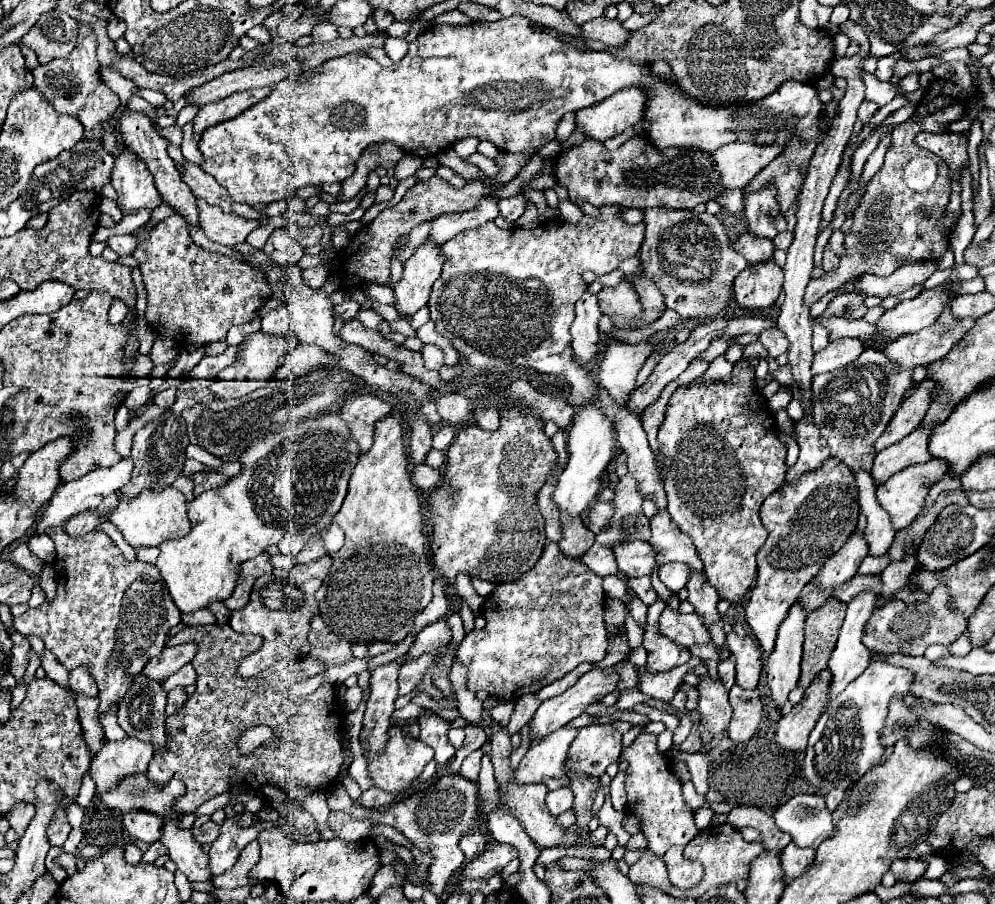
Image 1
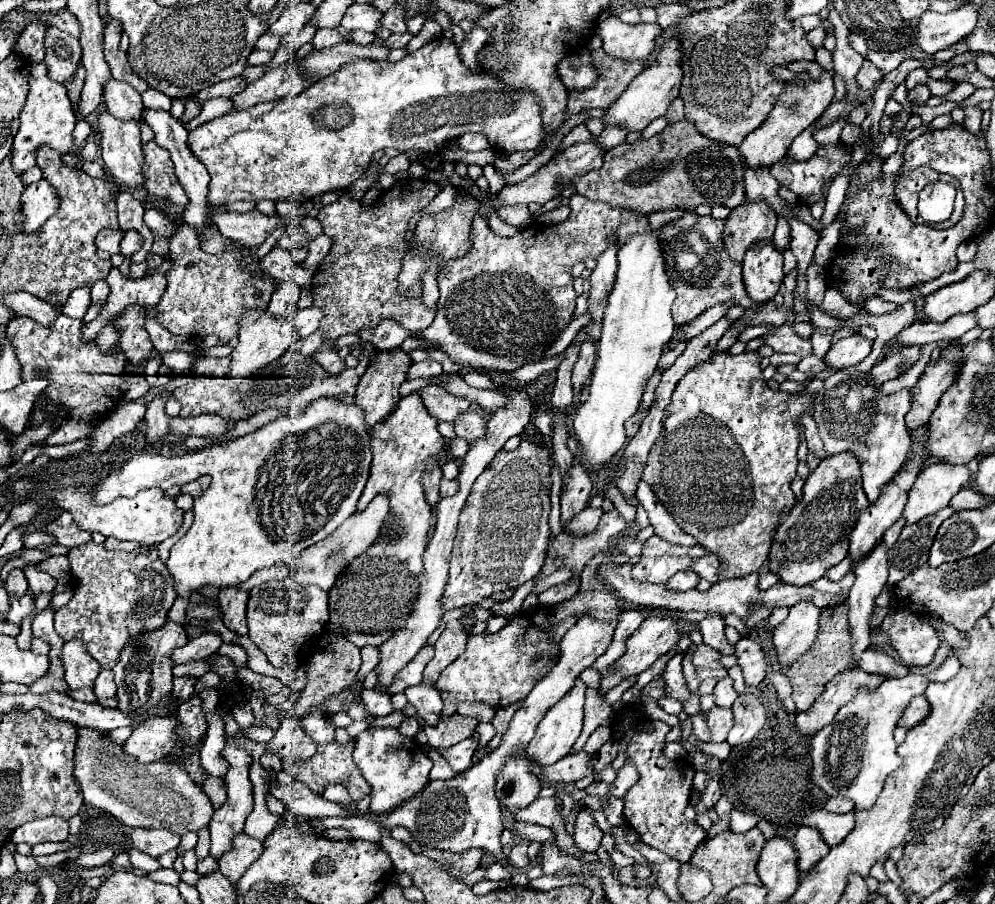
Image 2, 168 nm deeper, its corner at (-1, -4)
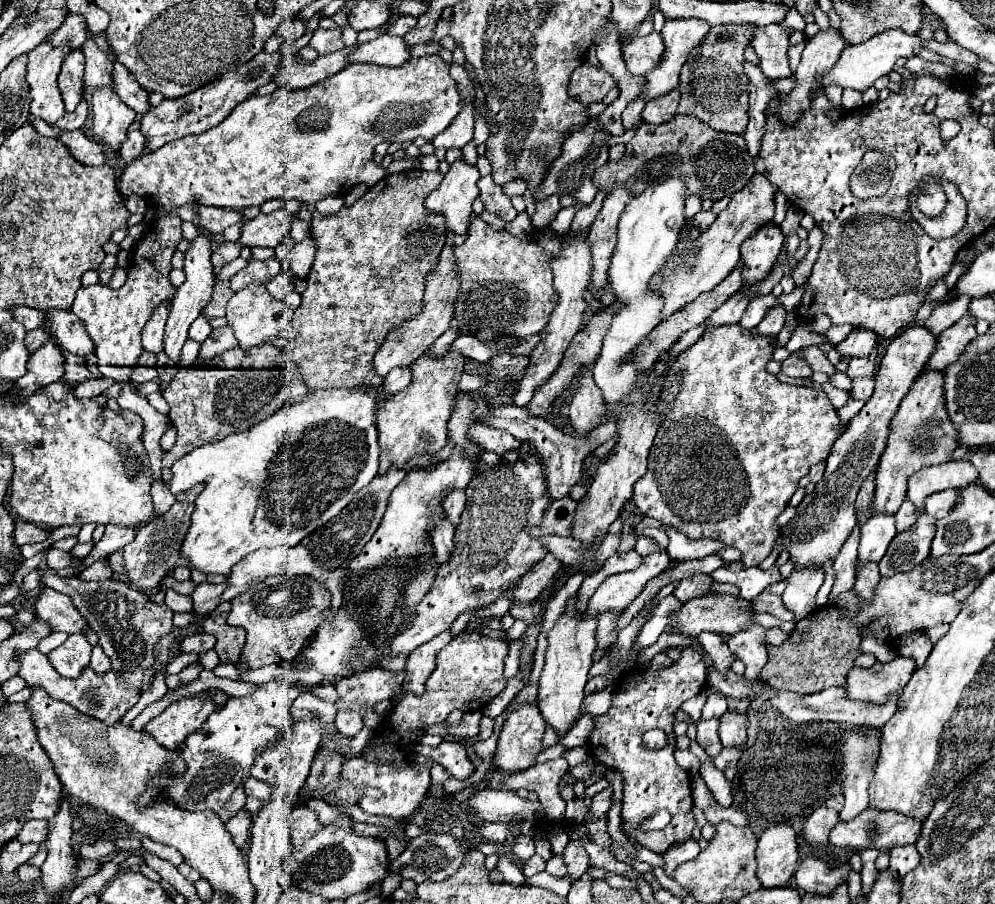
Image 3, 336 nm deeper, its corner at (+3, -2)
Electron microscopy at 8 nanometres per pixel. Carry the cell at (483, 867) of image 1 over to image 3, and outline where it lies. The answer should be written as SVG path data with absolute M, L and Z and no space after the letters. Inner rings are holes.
M519 834L517 840L515 840L515 856L521 858L521 860L527 860L535 854L535 844L533 844L533 836L525 836L525 834Z

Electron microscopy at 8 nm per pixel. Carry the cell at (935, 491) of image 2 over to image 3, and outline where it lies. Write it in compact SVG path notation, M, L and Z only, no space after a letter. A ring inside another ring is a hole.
M969 460L959 462L945 462L939 466L929 466L919 470L909 478L907 498L917 506L923 508L923 502L929 494L941 490L961 490L969 484L977 482L977 470Z

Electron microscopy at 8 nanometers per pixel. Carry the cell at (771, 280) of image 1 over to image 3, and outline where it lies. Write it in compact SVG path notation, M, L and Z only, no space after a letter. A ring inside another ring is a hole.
M775 222L761 226L753 236L749 236L741 246L741 262L743 262L743 278L745 282L761 282L769 276L777 256L783 248L783 232Z

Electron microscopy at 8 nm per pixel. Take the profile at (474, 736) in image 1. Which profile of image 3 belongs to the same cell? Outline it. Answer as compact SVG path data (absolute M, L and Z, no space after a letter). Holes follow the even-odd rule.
M441 742L437 748L429 748L428 745L421 743L412 745L411 751L415 754L423 754L427 758L431 758L433 762L441 764L453 778L465 780L473 774L473 764L467 758L467 750L463 744L455 744L455 742Z

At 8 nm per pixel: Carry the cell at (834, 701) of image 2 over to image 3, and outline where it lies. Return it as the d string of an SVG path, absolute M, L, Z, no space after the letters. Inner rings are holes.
M897 656L891 662L877 662L873 668L853 668L845 692L853 700L883 704L891 694L901 694L915 670L913 658Z

